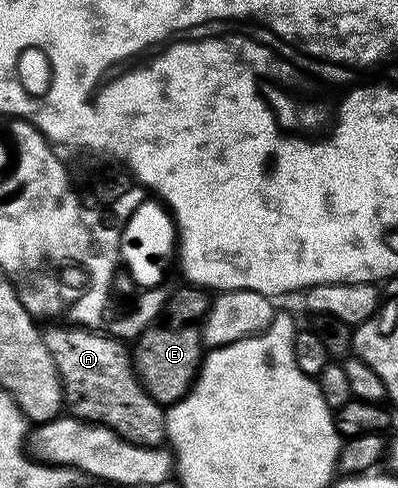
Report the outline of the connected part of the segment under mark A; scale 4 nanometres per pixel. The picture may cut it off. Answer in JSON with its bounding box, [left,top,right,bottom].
[43,325,165,447]

